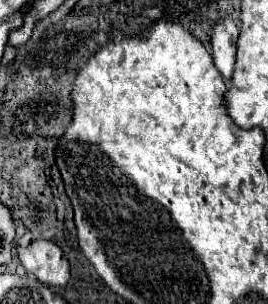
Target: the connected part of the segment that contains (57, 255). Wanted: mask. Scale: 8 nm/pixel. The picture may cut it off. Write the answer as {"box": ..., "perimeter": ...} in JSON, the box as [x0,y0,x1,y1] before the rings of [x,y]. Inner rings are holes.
{"box":[16,240,70,286],"perimeter":[[[32,240],[26,248],[16,248],[20,264],[46,286],[66,286],[70,266],[62,250],[50,240]]]}

